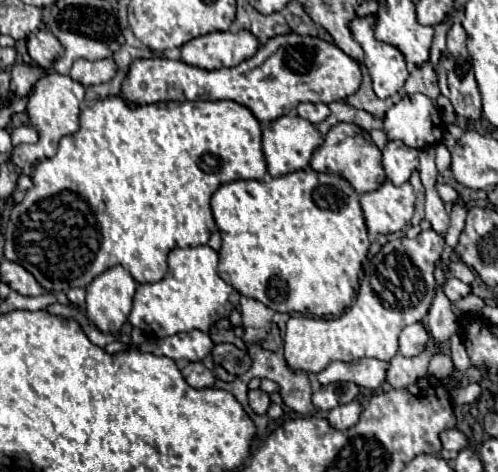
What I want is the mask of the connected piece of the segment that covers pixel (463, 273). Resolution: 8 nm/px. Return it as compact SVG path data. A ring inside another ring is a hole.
M454 260L454 262L450 262L450 266L448 266L448 272L454 276L454 278L458 278L458 280L462 280L464 284L474 284L474 280L476 280L476 276L474 276L474 272L464 264L464 262L460 262L460 260Z

